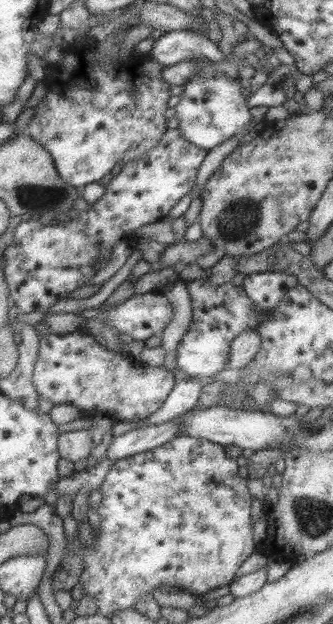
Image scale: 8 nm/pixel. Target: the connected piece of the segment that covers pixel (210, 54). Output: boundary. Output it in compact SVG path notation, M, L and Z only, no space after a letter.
M192 29L171 30L156 39L148 55L163 67L182 62L192 56L208 58L218 63L226 59L219 49L219 44L208 39L206 33L198 33Z

